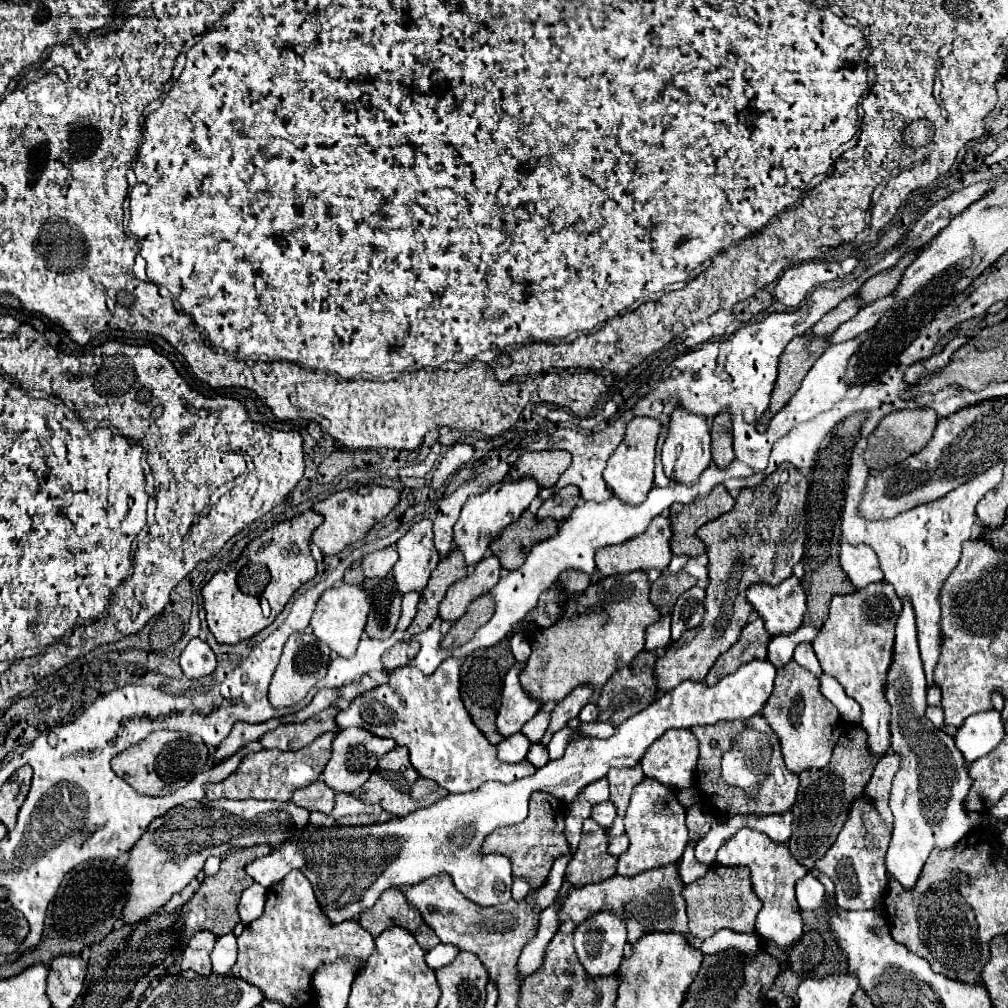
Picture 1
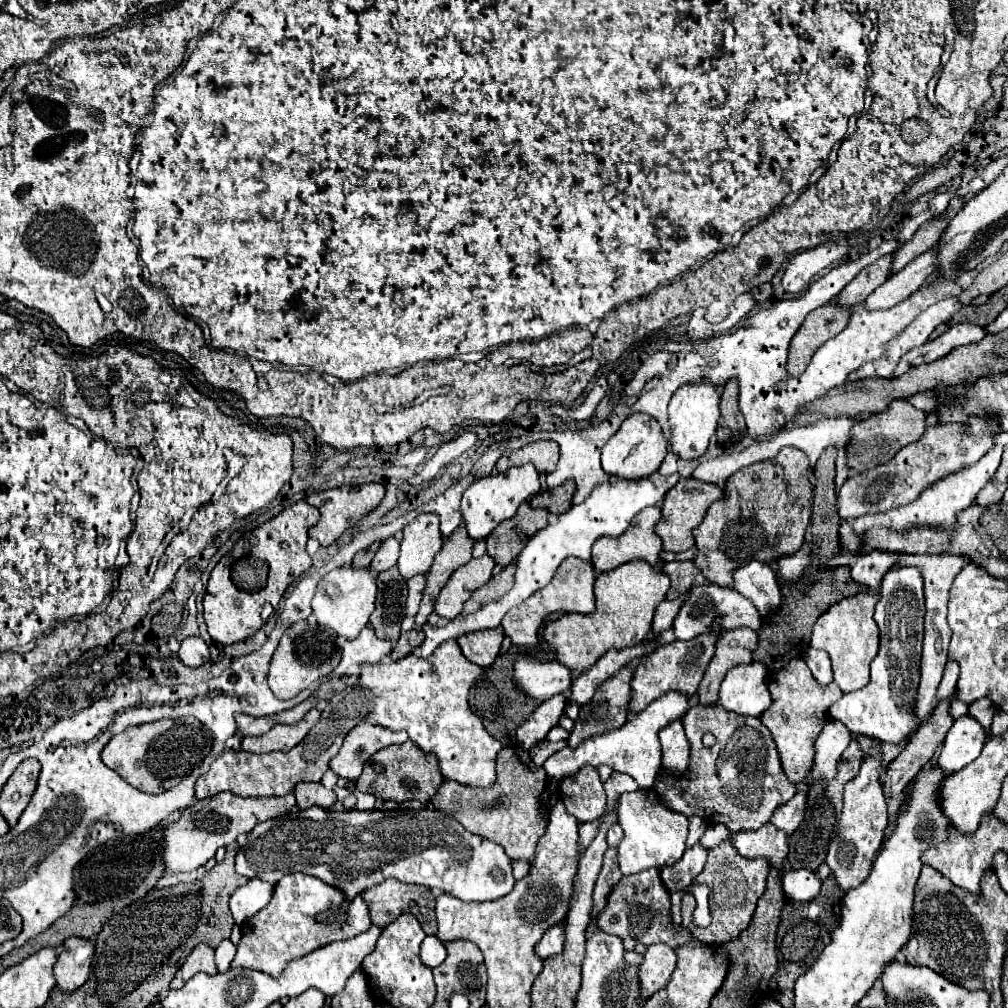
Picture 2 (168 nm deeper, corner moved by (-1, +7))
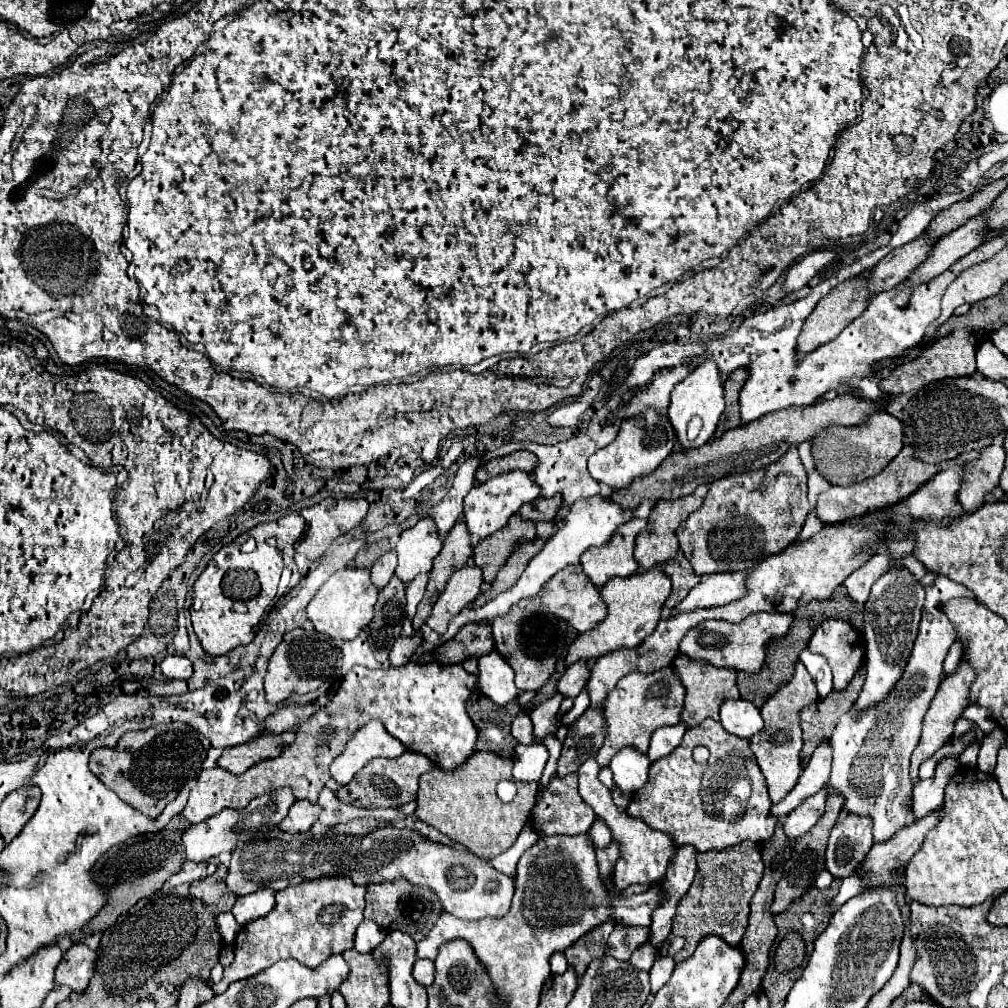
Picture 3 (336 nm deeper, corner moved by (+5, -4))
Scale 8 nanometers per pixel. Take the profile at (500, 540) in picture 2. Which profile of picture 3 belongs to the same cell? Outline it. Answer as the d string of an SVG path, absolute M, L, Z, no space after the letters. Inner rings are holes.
M514 514L506 528L494 532L494 536L486 536L486 540L480 540L474 548L474 562L482 570L484 582L492 582L496 572L504 566L508 556L514 548L518 548L524 542L530 542L536 538L536 528L532 520L524 520L518 514Z

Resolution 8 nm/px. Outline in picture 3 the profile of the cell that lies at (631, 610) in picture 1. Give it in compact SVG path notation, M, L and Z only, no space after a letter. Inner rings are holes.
M654 566L646 572L638 572L638 574L632 574L628 578L608 580L600 588L600 594L602 594L602 600L608 606L608 616L594 630L580 634L572 642L572 646L568 650L568 656L566 656L566 666L578 662L580 658L594 660L594 658L604 656L604 654L608 654L612 650L618 650L622 646L626 646L626 648L638 646L648 634L654 632L654 628L660 620L664 600L670 594L670 578L658 566Z

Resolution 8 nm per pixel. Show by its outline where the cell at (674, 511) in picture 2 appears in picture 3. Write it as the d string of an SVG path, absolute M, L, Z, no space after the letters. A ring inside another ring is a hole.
M682 496L682 500L660 500L656 502L650 518L648 518L648 526L636 536L636 546L634 546L634 558L640 564L640 570L646 572L652 566L660 564L660 562L668 562L678 554L678 538L676 538L676 528L694 512L702 506L700 498L694 496Z

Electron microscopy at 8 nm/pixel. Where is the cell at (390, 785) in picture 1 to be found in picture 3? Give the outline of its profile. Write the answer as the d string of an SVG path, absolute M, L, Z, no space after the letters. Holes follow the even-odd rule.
M406 752L400 758L388 760L388 758L374 758L370 760L354 778L350 784L340 786L336 792L340 802L360 806L360 808L392 808L402 806L406 802L416 800L418 792L418 778L422 772L428 772L434 768L434 762L418 752Z

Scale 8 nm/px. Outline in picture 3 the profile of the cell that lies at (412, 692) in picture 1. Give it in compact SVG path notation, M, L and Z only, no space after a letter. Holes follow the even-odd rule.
M410 662L388 670L354 666L344 676L344 682L336 694L332 694L330 702L296 728L296 740L278 758L262 760L238 776L222 768L204 770L198 776L196 786L190 790L182 816L192 824L198 824L210 816L216 816L224 808L242 810L252 798L274 792L282 786L290 786L296 800L316 804L324 784L330 780L330 762L342 754L352 734L372 718L382 720L386 730L394 734L410 752L420 752L436 766L454 770L466 762L476 744L476 728L466 712L466 700L474 688L474 676L460 664L440 666L438 662Z

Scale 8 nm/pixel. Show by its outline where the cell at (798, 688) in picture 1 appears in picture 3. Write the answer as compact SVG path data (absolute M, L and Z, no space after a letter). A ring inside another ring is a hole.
M802 662L796 664L796 672L794 678L780 688L778 694L774 694L764 706L762 706L762 720L764 720L764 728L762 732L754 734L750 738L750 750L756 756L756 762L766 778L766 786L768 786L768 796L772 800L772 804L780 802L798 782L798 776L802 772L800 768L800 748L802 748L802 728L798 724L798 712L802 708L806 708L806 704L812 704L818 700L818 692L816 686L808 674L808 670L804 668Z

